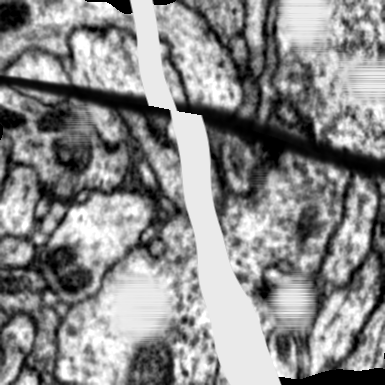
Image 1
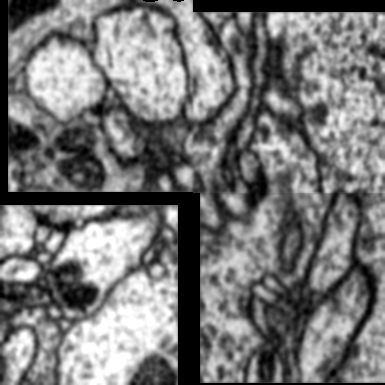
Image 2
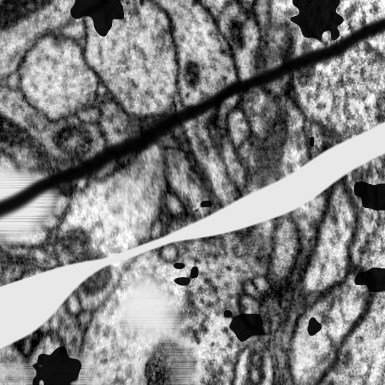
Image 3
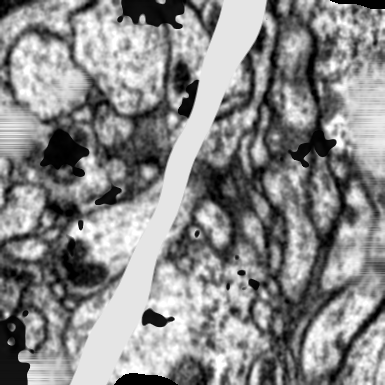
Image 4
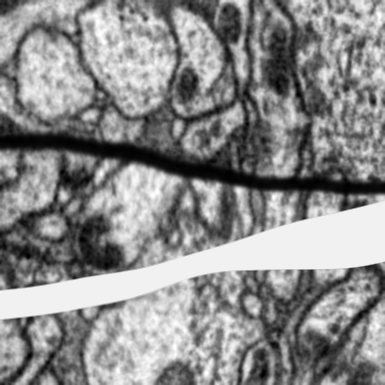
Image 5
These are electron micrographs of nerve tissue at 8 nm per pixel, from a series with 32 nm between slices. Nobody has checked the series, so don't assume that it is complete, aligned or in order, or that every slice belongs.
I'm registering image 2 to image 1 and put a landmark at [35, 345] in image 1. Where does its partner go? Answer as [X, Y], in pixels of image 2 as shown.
[32, 362]

